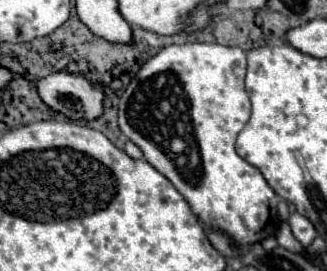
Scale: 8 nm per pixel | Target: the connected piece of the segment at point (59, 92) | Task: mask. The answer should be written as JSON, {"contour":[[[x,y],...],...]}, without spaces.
{"contour":[[[54,73],[38,81],[38,93],[42,101],[58,113],[64,113],[72,121],[96,119],[102,115],[104,93],[100,85],[90,83],[82,75]]]}

